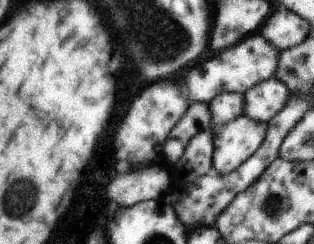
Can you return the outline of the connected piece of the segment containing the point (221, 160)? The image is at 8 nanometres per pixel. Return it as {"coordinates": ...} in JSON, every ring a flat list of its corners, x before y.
{"coordinates":[[242,114,223,125,215,125,213,172,231,173,251,157,267,135,267,122,257,123]]}

